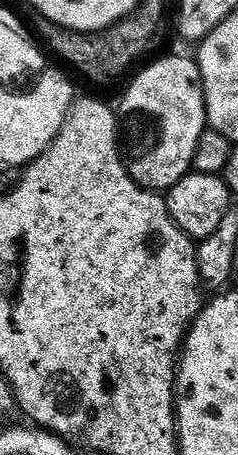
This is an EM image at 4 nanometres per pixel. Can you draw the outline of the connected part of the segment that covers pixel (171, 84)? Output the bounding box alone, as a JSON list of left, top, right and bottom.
[119,56,207,191]

